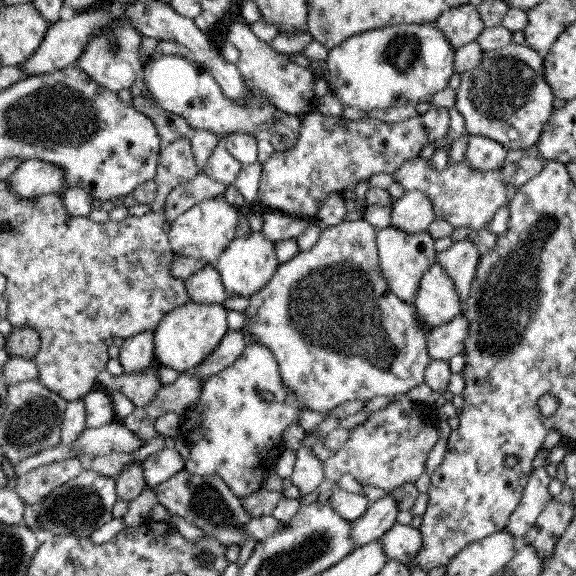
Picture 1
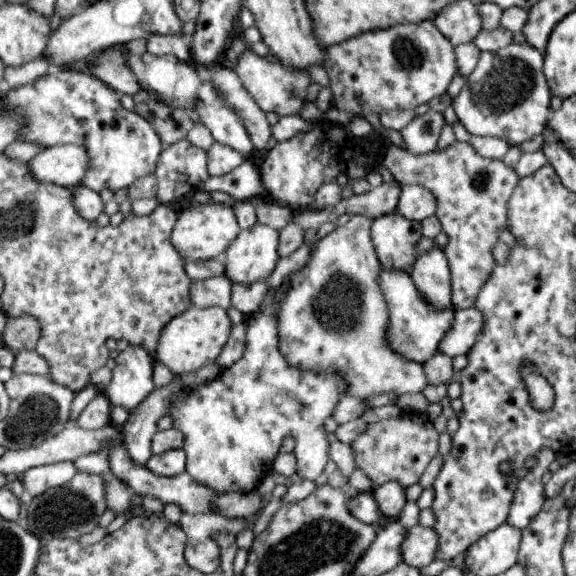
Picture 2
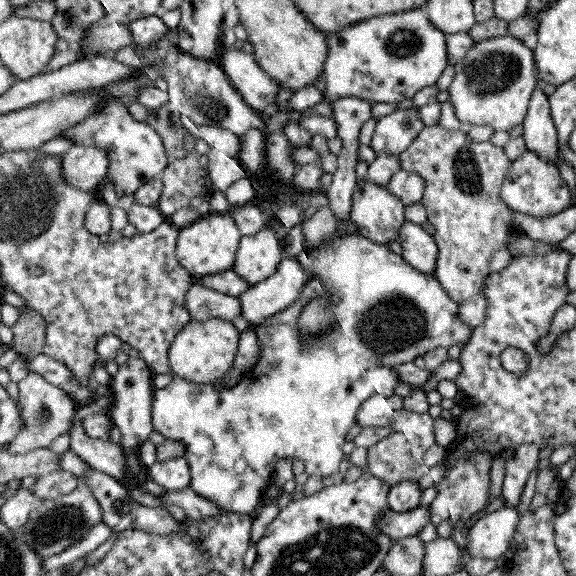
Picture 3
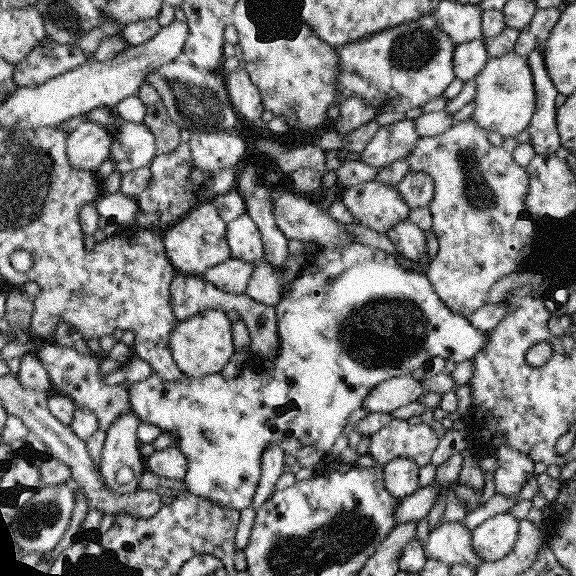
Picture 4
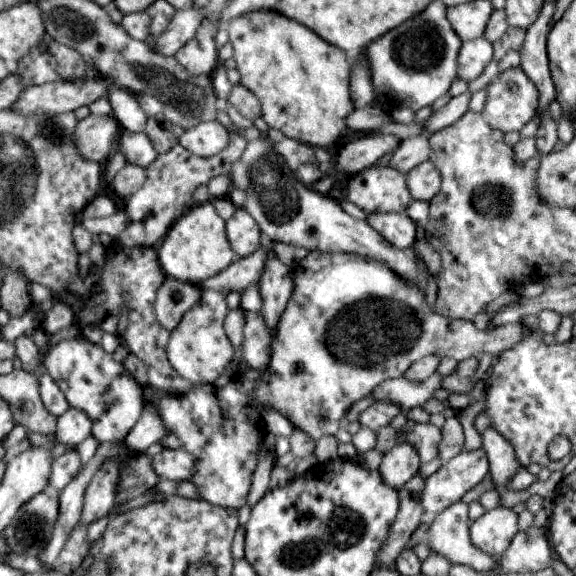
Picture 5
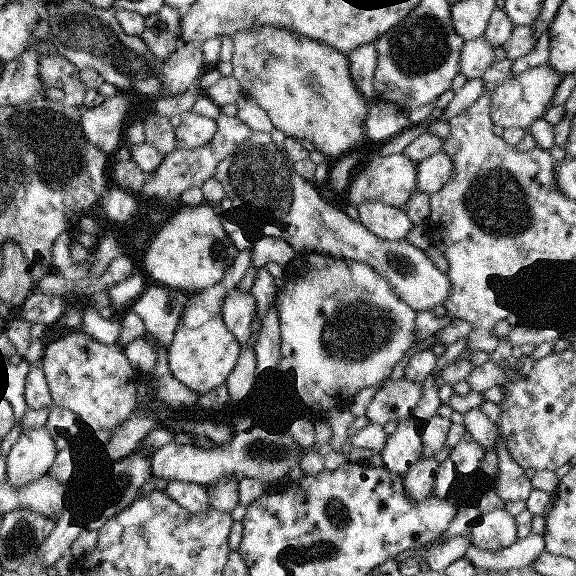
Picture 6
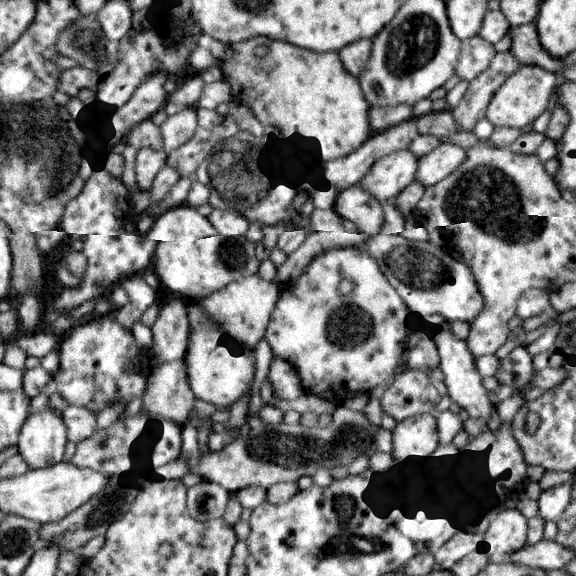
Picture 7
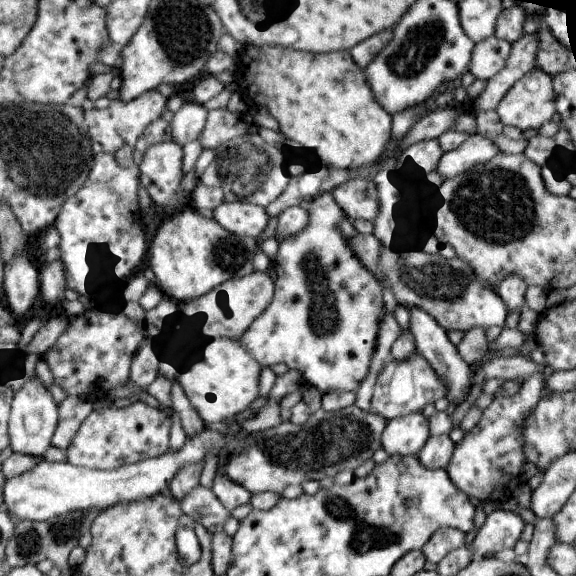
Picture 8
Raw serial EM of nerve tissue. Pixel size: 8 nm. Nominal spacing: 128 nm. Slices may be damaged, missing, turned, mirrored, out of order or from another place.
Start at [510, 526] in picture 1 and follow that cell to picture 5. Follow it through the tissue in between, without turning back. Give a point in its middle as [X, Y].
[503, 463]

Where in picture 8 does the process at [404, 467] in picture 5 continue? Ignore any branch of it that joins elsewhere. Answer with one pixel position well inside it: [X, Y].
[406, 436]

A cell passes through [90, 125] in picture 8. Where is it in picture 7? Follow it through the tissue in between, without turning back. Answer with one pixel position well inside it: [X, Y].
[151, 98]

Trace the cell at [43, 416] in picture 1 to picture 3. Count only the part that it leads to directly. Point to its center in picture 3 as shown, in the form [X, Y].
[48, 412]

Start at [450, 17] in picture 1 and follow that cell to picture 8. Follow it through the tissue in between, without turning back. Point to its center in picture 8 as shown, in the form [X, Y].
[478, 12]

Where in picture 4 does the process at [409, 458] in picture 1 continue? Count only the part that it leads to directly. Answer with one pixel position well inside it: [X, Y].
[398, 438]

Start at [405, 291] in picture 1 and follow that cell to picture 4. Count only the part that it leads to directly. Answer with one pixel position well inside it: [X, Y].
[373, 204]

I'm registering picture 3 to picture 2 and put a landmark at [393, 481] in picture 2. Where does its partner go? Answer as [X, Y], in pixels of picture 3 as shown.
[400, 491]

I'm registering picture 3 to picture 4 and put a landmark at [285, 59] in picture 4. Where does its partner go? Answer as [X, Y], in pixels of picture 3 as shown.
[278, 49]

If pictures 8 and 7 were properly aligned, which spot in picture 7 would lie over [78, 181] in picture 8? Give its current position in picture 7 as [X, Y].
[68, 181]

